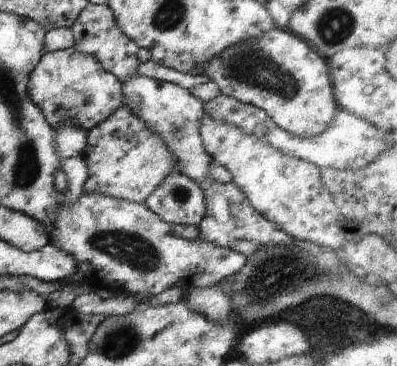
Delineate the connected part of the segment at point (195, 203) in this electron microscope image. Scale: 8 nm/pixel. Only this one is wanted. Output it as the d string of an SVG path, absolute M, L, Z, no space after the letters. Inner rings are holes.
M171 172L144 202L161 220L172 225L198 225L207 215L203 190L193 179Z

